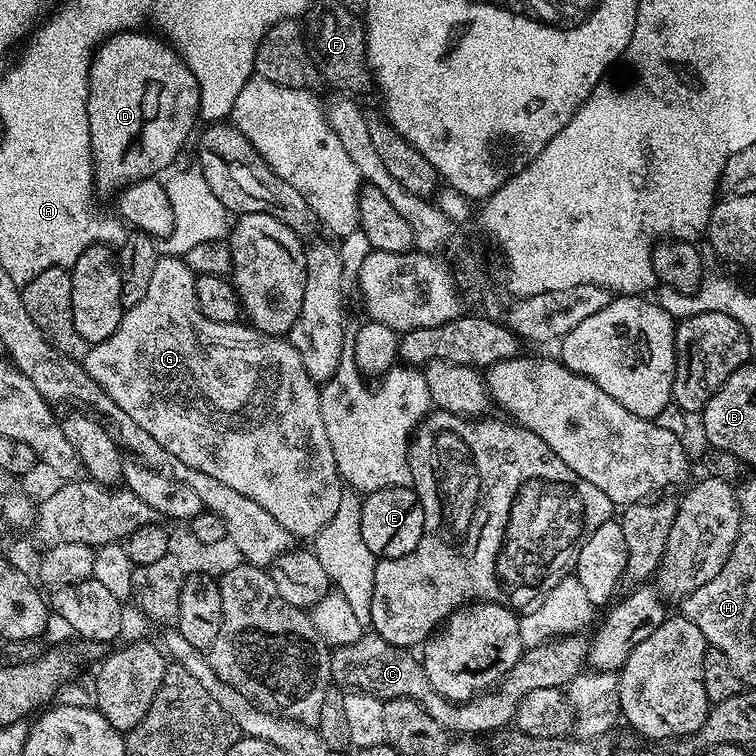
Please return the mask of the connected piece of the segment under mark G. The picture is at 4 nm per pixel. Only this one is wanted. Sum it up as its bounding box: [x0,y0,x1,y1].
[82,255,342,538]

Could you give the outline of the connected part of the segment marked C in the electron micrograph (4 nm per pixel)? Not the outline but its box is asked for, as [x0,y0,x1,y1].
[330,634,590,738]

